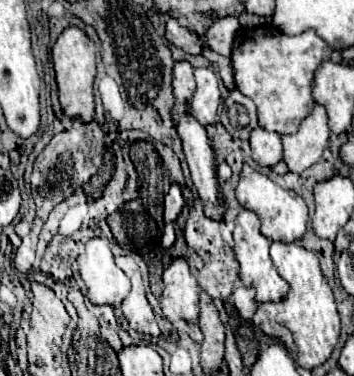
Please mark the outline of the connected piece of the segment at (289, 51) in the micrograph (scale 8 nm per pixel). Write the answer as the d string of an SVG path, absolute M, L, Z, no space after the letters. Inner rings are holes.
M273 24L245 28L237 34L231 66L235 76L235 86L241 94L249 96L257 106L259 126L273 130L277 134L295 134L299 124L311 114L311 80L317 64L331 56L331 46L321 40L313 30L297 36L287 36L279 32Z

